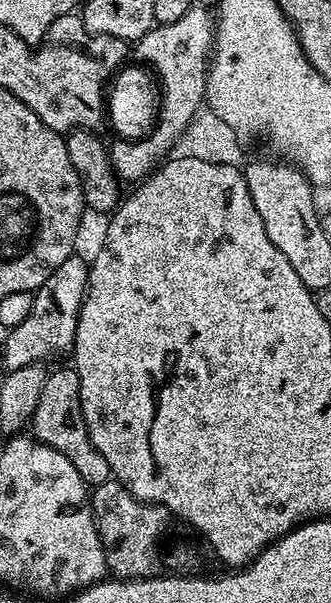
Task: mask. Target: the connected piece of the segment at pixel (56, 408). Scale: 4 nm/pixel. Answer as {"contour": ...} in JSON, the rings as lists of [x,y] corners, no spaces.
{"contour":[[[75,368],[52,369],[46,379],[46,387],[42,387],[42,399],[38,399],[38,407],[32,416],[31,436],[42,442],[46,447],[58,451],[58,455],[66,455],[70,463],[74,463],[74,471],[82,475],[84,484],[95,487],[106,483],[111,477],[110,463],[102,459],[102,451],[94,447],[88,434],[88,428],[82,415],[80,402],[80,384]]]}

